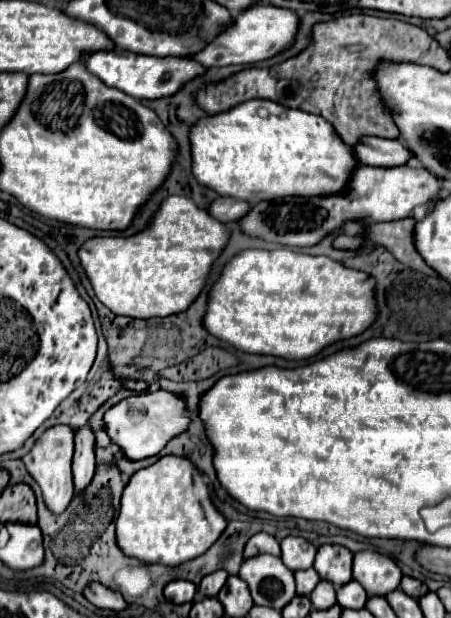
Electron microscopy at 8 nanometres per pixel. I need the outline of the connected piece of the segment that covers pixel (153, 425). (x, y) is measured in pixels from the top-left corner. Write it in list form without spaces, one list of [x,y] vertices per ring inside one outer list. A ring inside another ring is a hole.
[[[167,391],[131,395],[119,401],[117,405],[113,405],[111,409],[107,409],[103,421],[111,443],[117,445],[121,453],[133,461],[157,455],[171,437],[175,437],[177,433],[183,433],[189,427],[189,417],[179,397]]]

